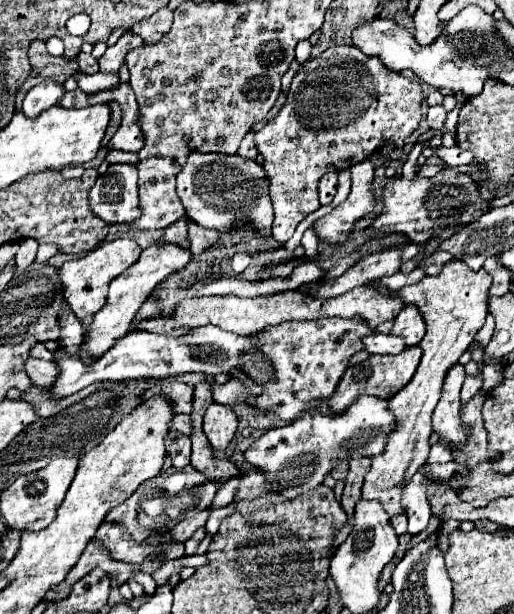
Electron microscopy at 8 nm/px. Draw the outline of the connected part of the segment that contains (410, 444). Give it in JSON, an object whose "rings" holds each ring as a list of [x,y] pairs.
{"rings":[[[453,259],[443,265],[443,271],[439,275],[427,275],[419,283],[397,291],[397,295],[407,305],[413,303],[419,307],[427,323],[427,333],[419,343],[423,357],[413,379],[389,399],[387,409],[395,415],[395,423],[391,433],[387,435],[385,451],[377,457],[371,457],[371,469],[363,479],[361,499],[379,501],[389,517],[403,513],[403,507],[399,505],[403,479],[407,479],[407,475],[413,475],[427,461],[433,409],[439,401],[447,371],[459,363],[459,357],[469,349],[477,331],[485,323],[489,285],[491,275],[483,267],[479,271],[471,271],[463,261]]]}

